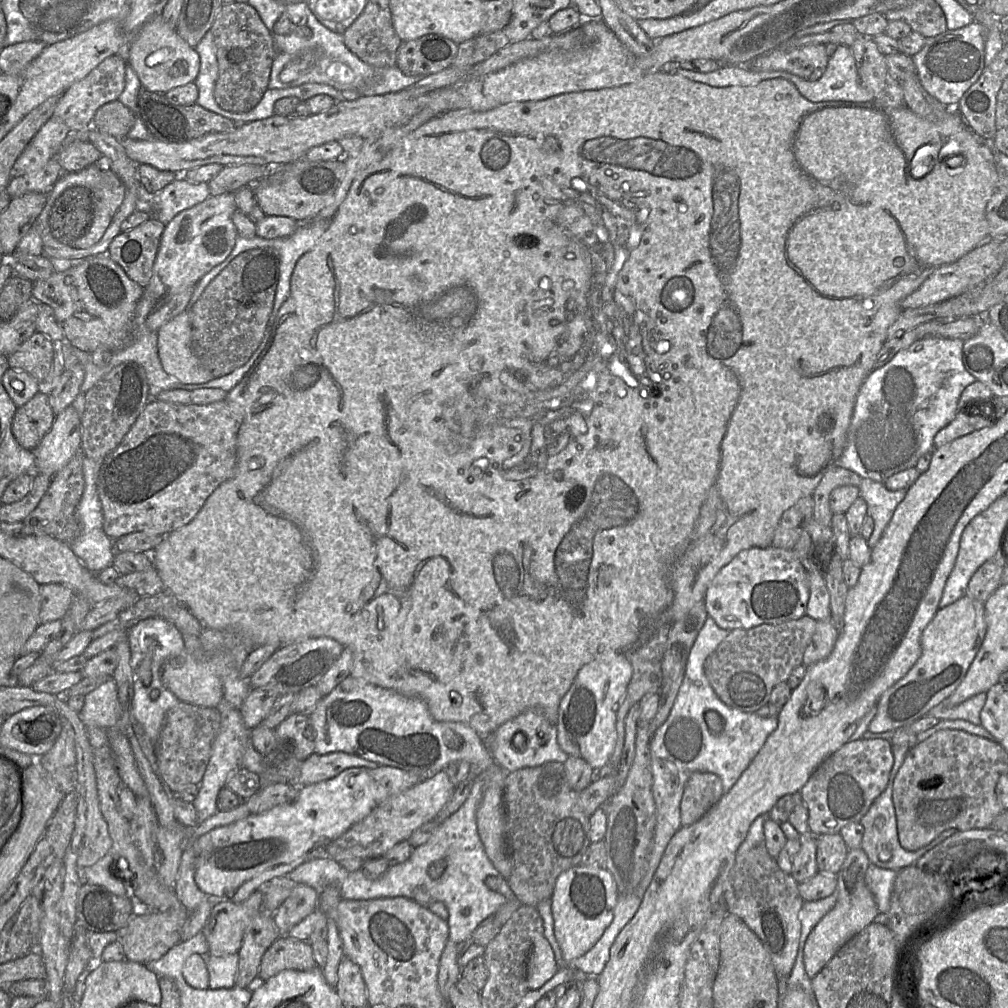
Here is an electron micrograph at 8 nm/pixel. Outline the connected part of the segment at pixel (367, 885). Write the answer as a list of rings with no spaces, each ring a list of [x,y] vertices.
[[[479,776],[463,805],[438,826],[430,839],[414,848],[406,861],[390,866],[377,879],[368,879],[361,870],[350,871],[326,856],[302,863],[287,876],[296,883],[314,888],[319,894],[328,886],[335,886],[345,900],[405,897],[423,907],[441,902],[449,913],[449,939],[459,944],[472,936],[479,924],[507,901],[502,894],[485,885],[488,876],[501,874],[489,860],[477,829],[476,812],[484,790],[485,780]]]

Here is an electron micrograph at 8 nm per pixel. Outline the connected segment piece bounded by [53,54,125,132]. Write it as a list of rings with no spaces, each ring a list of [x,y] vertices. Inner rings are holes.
[[[118,55],[104,59],[86,77],[73,83],[61,96],[53,116],[62,120],[71,132],[81,132],[92,128],[96,111],[103,105],[115,101],[125,86],[125,62]]]

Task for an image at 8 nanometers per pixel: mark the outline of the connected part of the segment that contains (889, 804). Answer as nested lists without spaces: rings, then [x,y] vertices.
[[[908,744],[892,745],[894,761],[889,775],[888,784],[885,790],[874,800],[867,813],[862,817],[862,819],[859,822],[864,827],[861,848],[867,854],[869,862],[880,868],[896,871],[899,871],[907,866],[914,865],[916,861],[920,857],[922,857],[926,852],[934,848],[936,845],[944,841],[946,838],[958,832],[958,830],[956,829],[947,829],[943,831],[928,845],[916,851],[908,851],[901,846],[898,837],[897,818],[893,803],[893,785],[896,774],[898,773],[900,767],[904,763],[906,754],[908,753],[909,749],[910,748]]]

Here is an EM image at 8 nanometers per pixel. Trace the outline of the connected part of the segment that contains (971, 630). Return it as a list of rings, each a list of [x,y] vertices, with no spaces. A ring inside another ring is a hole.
[[[964,595],[954,603],[939,609],[924,629],[921,636],[922,652],[917,662],[908,673],[884,692],[877,703],[877,713],[868,726],[873,733],[894,731],[908,727],[911,723],[924,717],[933,707],[948,698],[964,679],[985,638],[987,626],[985,621],[985,604]]]

